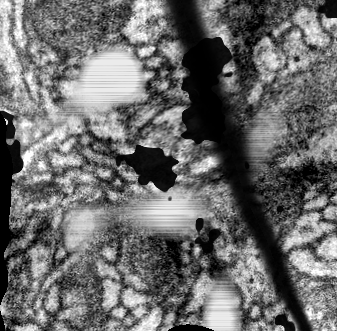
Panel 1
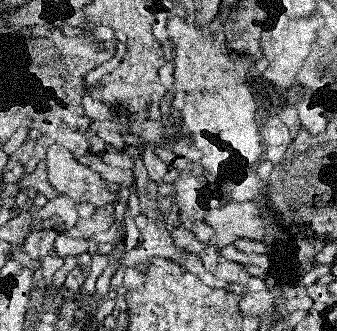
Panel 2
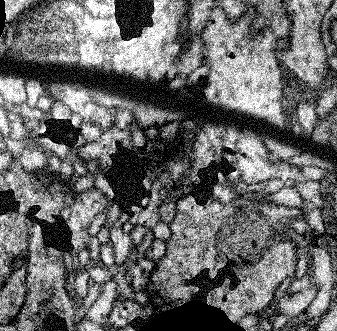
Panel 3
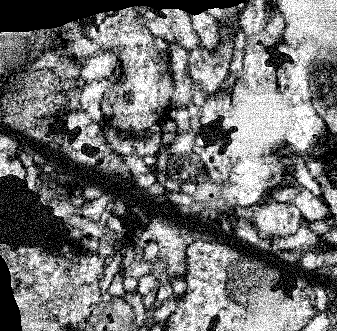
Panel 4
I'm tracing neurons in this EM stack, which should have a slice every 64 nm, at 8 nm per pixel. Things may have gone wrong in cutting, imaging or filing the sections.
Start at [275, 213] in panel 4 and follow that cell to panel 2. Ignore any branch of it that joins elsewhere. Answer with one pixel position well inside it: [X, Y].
[236, 219]

